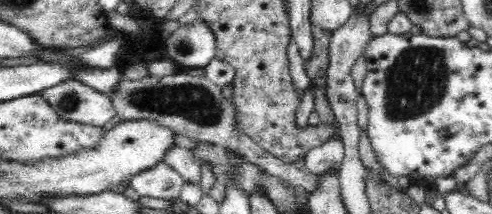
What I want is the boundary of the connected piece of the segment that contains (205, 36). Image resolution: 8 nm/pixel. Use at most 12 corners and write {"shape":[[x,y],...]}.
{"shape":[[200,20],[166,35],[170,59],[204,69],[215,57],[214,33]]}

